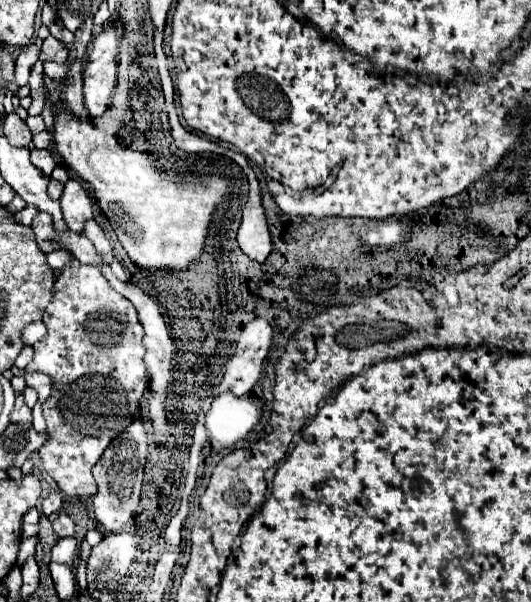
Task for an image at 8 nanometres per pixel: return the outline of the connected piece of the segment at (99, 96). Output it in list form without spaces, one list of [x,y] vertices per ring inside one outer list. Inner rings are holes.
[[[108,23],[104,31],[92,41],[92,47],[86,53],[82,71],[82,95],[90,119],[100,117],[108,109],[110,95],[116,85],[116,57],[120,47],[120,35],[116,31],[118,27]]]

